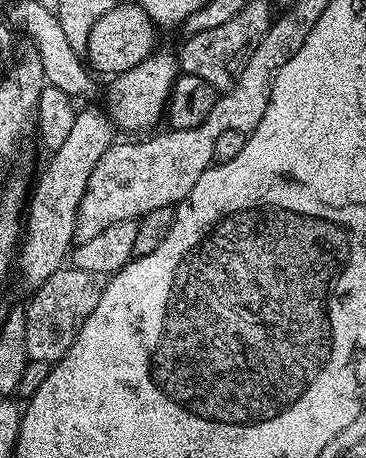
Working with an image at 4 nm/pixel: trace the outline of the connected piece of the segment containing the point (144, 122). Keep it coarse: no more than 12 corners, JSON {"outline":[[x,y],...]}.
{"outline":[[156,52],[112,76],[110,120],[131,135],[165,117],[176,58]]}

